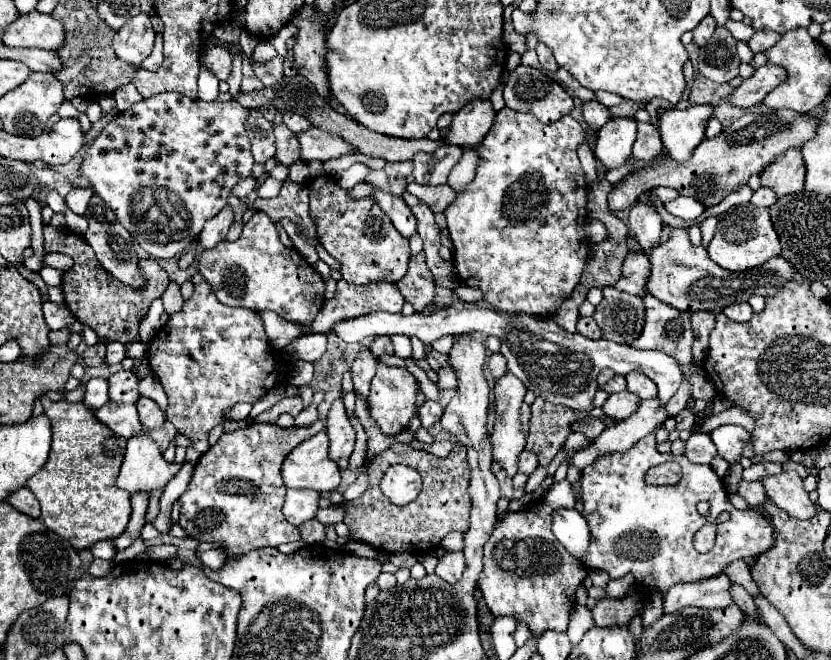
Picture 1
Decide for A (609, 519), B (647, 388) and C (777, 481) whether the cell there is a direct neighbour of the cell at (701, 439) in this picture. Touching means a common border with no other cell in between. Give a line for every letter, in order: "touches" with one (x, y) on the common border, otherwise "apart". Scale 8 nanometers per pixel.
A: touches (695, 462)
B: apart
C: apart

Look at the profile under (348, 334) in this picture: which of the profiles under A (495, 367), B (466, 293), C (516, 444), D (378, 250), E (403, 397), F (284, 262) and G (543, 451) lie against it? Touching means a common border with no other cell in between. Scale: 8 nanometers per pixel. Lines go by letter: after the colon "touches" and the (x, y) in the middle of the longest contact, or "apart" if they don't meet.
A: touches (506, 360)
B: touches (470, 301)
C: touches (518, 378)
D: apart
E: apart
F: apart
G: touches (555, 404)

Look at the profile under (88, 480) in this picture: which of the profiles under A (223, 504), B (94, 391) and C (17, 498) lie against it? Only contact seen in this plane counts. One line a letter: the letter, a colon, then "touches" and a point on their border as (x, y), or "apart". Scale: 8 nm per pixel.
A: apart
B: touches (87, 406)
C: touches (35, 498)

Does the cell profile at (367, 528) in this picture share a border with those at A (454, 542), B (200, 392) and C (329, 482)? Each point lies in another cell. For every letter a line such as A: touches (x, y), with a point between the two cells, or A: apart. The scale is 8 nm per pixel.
A: touches (450, 532)
B: apart
C: apart

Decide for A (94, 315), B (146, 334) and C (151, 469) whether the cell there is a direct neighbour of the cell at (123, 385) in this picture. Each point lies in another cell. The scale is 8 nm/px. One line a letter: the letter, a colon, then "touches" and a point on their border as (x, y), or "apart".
A: apart
B: apart
C: apart

